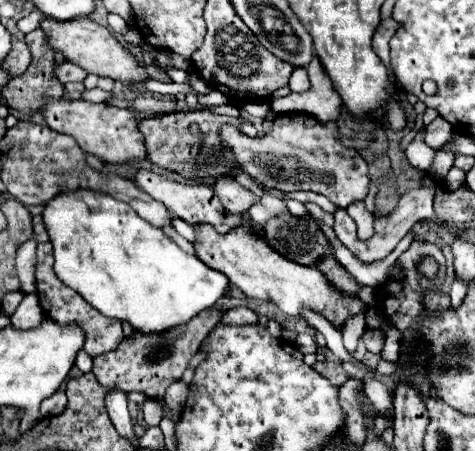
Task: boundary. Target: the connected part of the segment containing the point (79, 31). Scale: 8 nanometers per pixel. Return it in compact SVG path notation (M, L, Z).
M44 16L44 20L40 22L40 30L44 30L46 34L46 44L54 50L54 52L62 52L64 58L80 68L84 68L90 74L98 74L98 76L110 76L114 80L120 80L124 86L138 86L144 88L144 82L150 80L150 76L146 74L146 68L132 56L132 52L128 48L124 48L108 28L78 16L74 20L54 20Z

